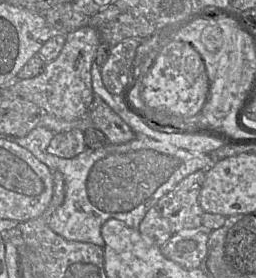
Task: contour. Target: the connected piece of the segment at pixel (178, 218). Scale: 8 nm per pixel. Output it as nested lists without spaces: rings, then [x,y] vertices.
[[[205,170],[195,171],[158,200],[155,207],[169,222],[172,234],[202,225],[204,211],[199,203],[199,192],[204,181]]]

